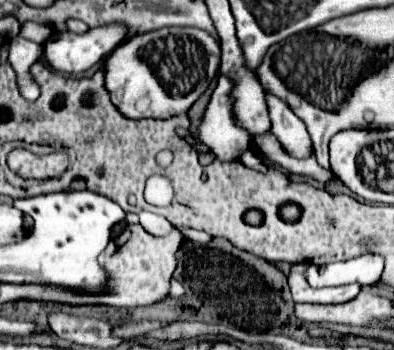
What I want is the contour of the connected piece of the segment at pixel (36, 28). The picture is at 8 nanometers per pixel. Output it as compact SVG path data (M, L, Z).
M35 22L24 23L19 32L19 36L34 41L38 44L44 44L51 34L52 29L50 26Z

